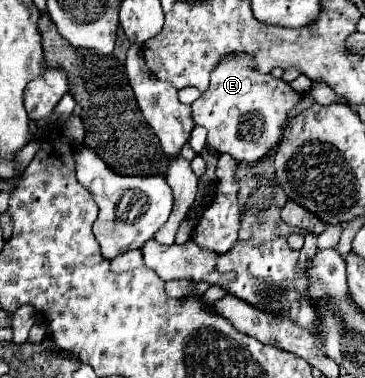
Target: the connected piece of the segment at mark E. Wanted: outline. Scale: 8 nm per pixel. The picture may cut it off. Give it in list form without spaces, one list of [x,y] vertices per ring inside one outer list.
[[[250,55],[226,57],[212,71],[208,91],[192,103],[194,123],[208,131],[208,147],[218,153],[232,155],[238,163],[252,163],[266,155],[278,143],[280,127],[288,111],[300,101],[300,93],[292,91],[290,83],[254,71]]]

